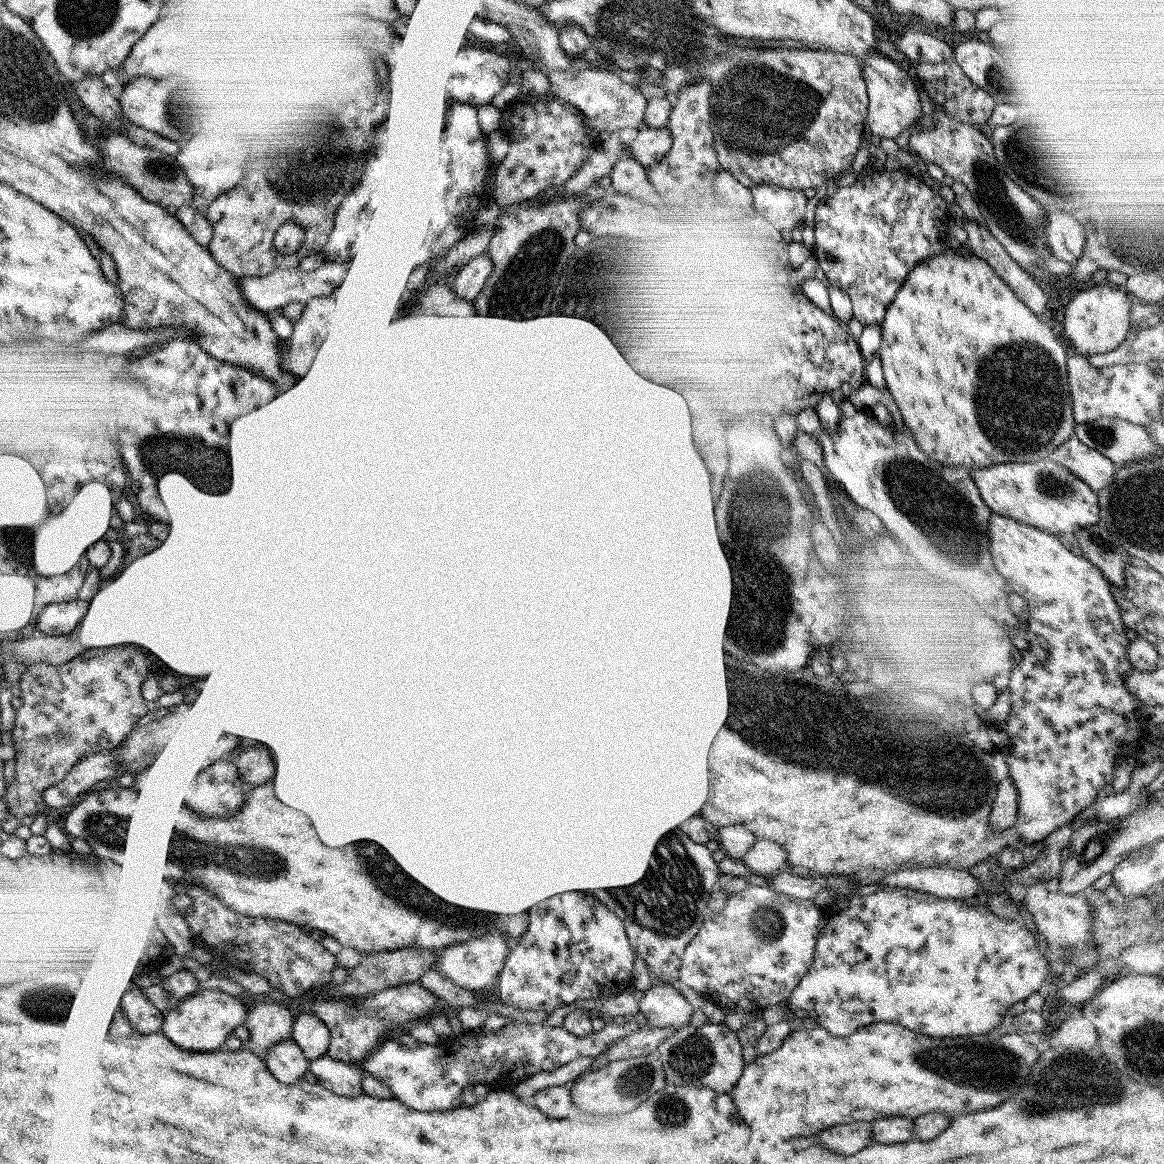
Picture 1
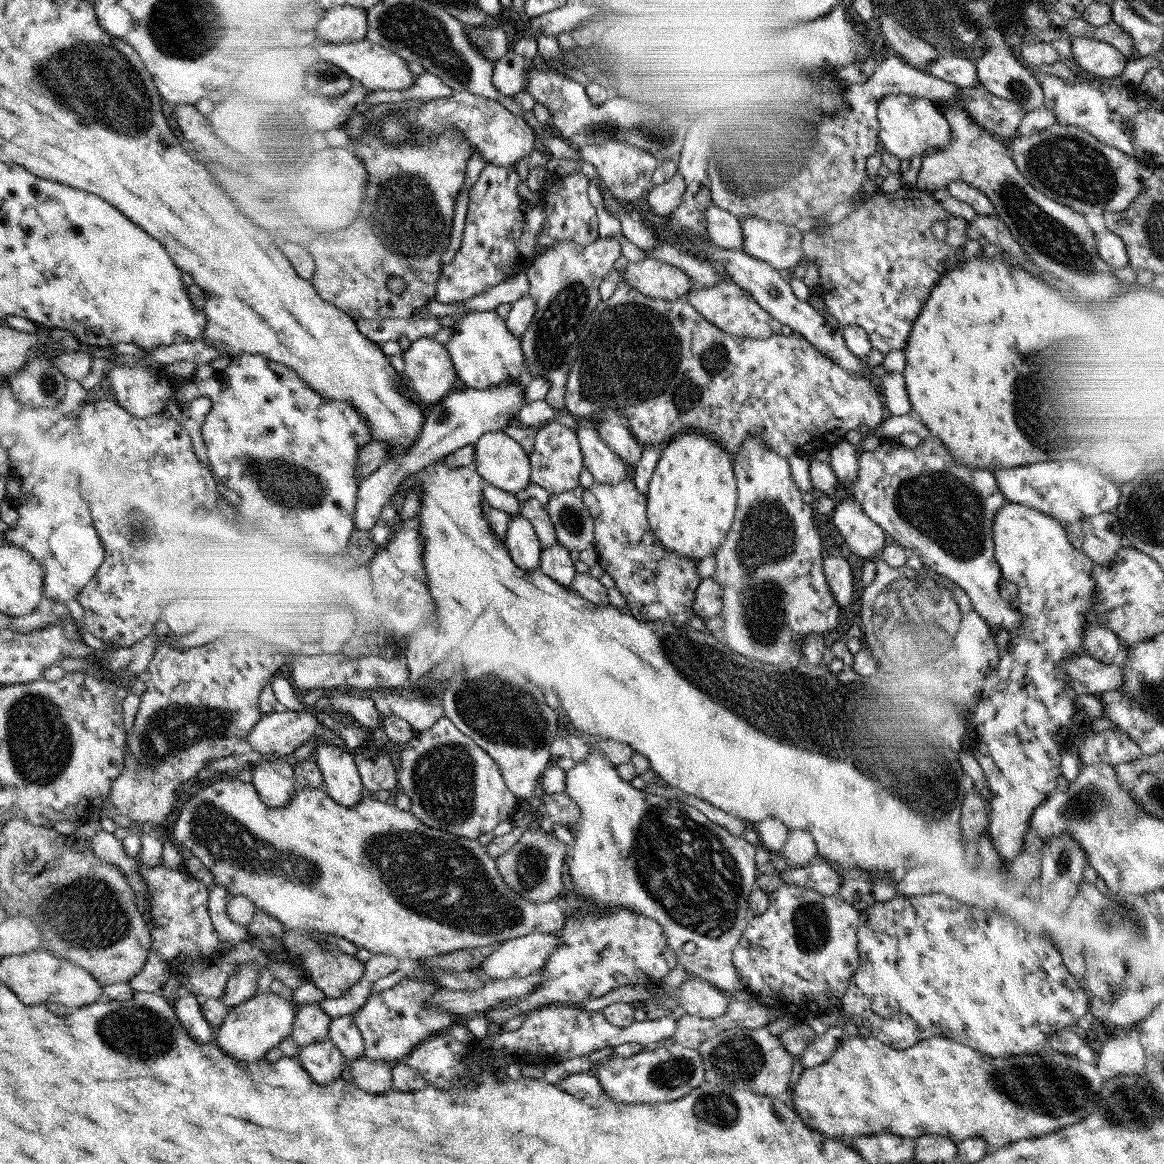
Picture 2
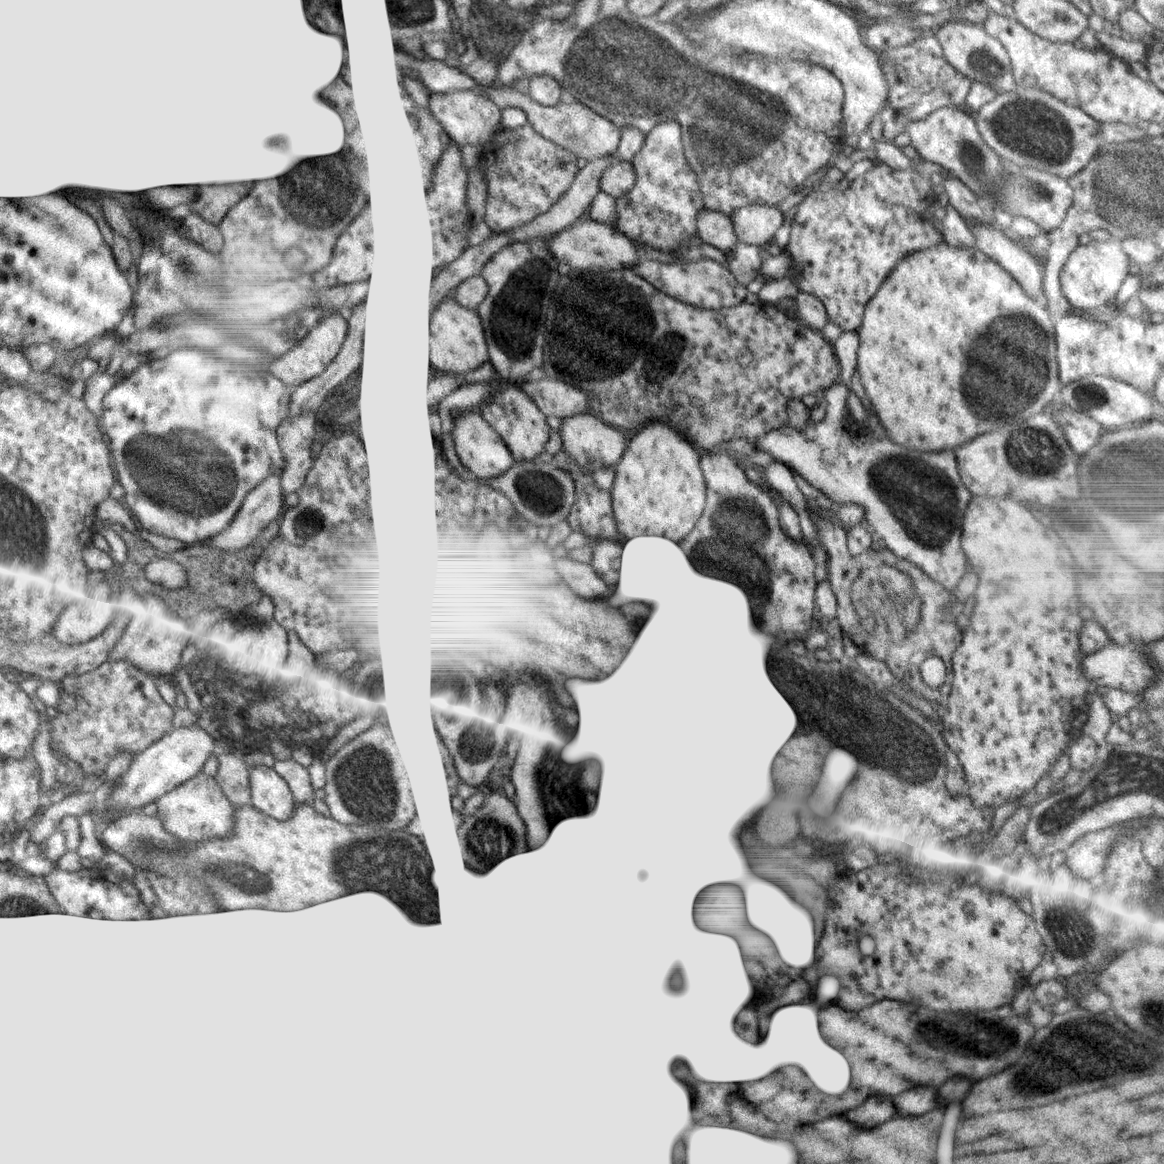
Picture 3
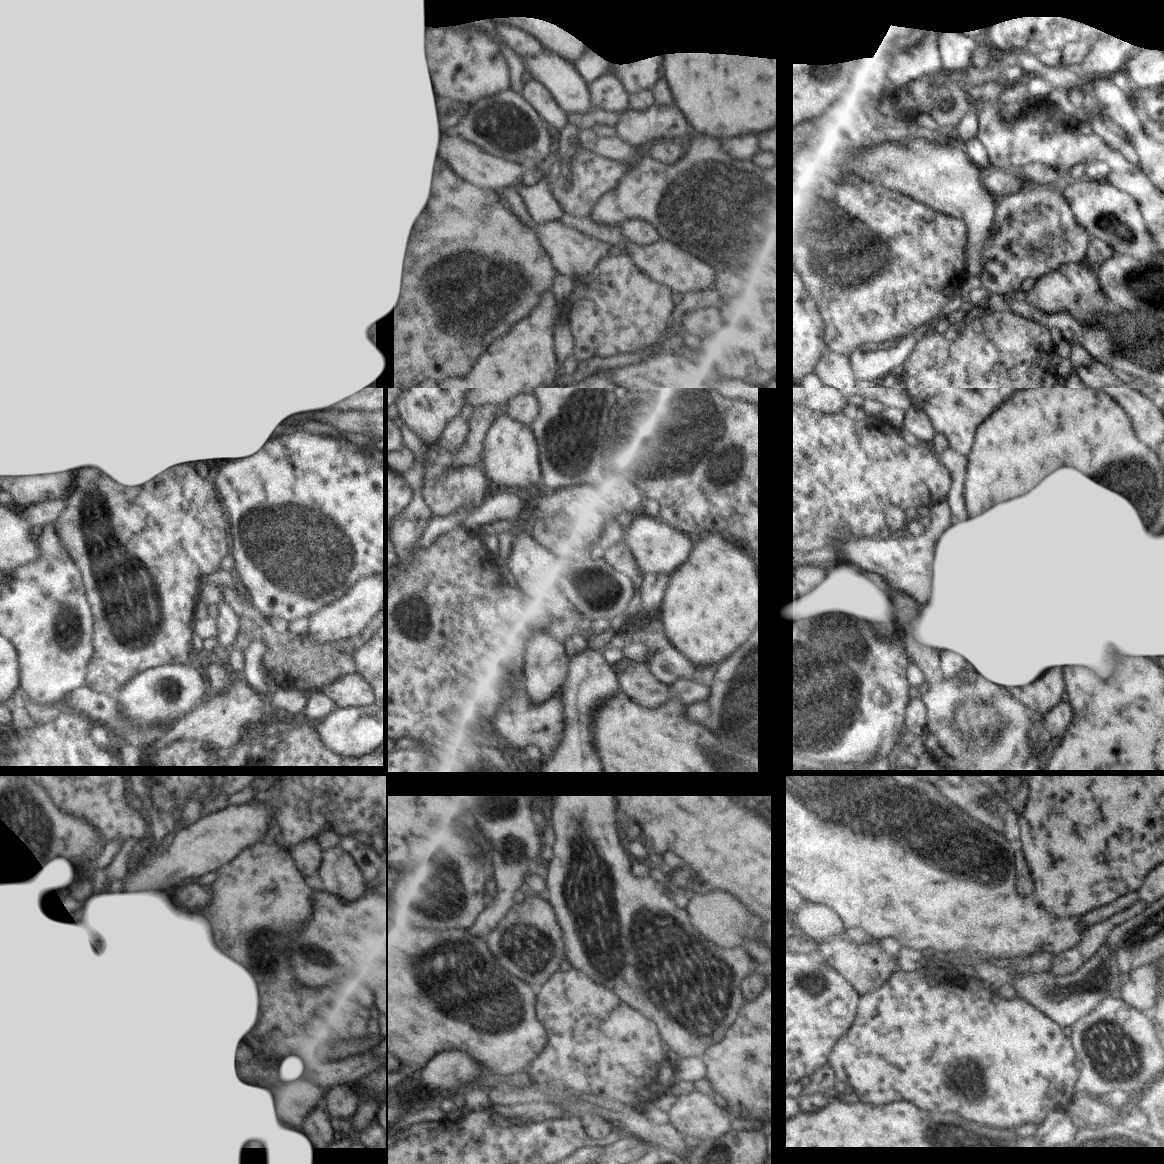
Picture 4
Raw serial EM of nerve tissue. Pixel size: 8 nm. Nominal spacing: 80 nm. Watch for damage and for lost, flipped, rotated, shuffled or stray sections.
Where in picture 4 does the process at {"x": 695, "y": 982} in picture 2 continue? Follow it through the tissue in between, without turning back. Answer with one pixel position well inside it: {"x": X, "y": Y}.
{"x": 695, "y": 1115}

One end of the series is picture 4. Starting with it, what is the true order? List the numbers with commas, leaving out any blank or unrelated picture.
4, 3, 1, 2

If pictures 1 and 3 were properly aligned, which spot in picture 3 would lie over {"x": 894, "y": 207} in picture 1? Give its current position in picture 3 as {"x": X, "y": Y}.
{"x": 872, "y": 201}

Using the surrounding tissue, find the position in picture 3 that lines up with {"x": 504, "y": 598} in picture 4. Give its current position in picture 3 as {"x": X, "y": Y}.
{"x": 460, "y": 488}

